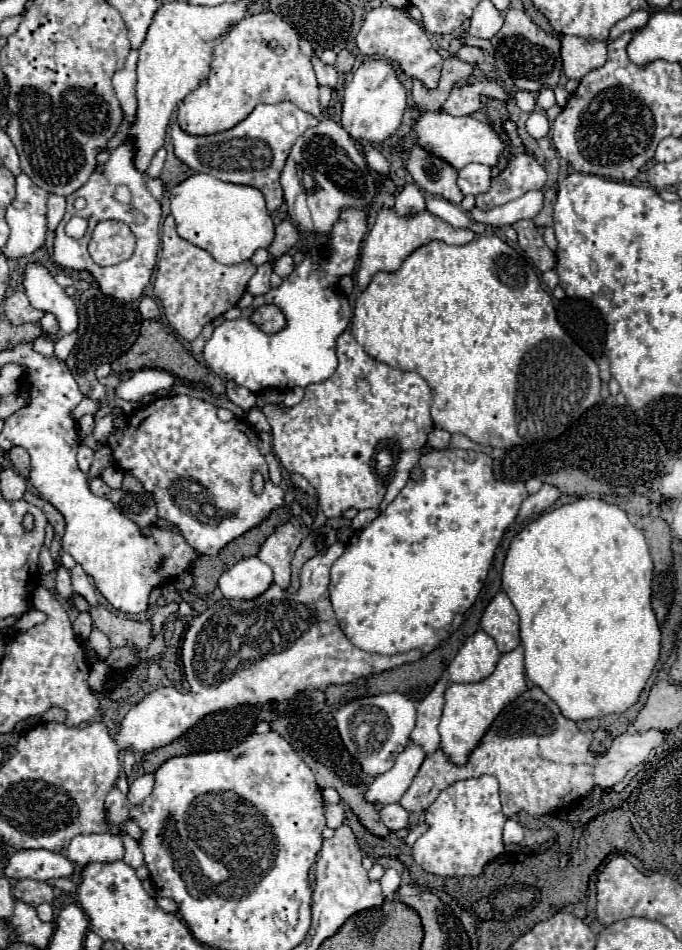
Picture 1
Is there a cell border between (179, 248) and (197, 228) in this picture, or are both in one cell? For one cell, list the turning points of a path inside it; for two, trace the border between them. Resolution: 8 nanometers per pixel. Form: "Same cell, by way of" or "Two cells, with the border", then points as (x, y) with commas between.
Two cells, with the border (171, 214), (174, 216), (178, 235), (192, 243), (192, 245), (208, 251), (218, 263), (222, 263), (222, 265), (237, 265), (238, 263), (250, 260)

